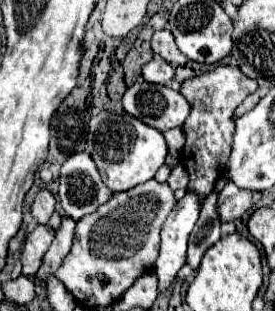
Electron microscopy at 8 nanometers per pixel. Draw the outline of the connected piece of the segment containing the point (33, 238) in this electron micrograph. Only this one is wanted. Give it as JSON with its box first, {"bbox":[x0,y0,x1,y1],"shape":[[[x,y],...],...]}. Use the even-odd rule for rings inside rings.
{"bbox":[22,225,54,277],"shape":[[[38,225],[28,239],[24,241],[24,249],[22,249],[22,273],[28,277],[34,277],[36,271],[42,265],[42,257],[46,253],[46,249],[50,247],[50,241],[54,239],[54,229],[48,225]]]}

